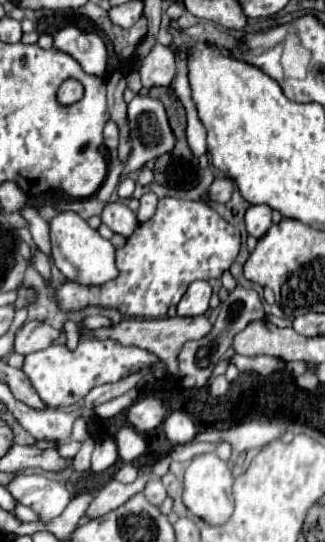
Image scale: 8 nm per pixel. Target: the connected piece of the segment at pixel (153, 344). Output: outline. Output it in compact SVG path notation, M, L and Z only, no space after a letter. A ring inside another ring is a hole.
M174 316L174 318L160 318L160 320L134 320L134 318L130 318L124 322L118 322L112 328L98 328L92 334L96 338L114 338L114 340L122 342L124 346L138 346L138 348L150 350L164 360L170 374L178 374L178 350L182 348L182 344L188 340L200 340L206 334L210 334L210 330L212 330L212 322L206 316L194 316L194 318Z

